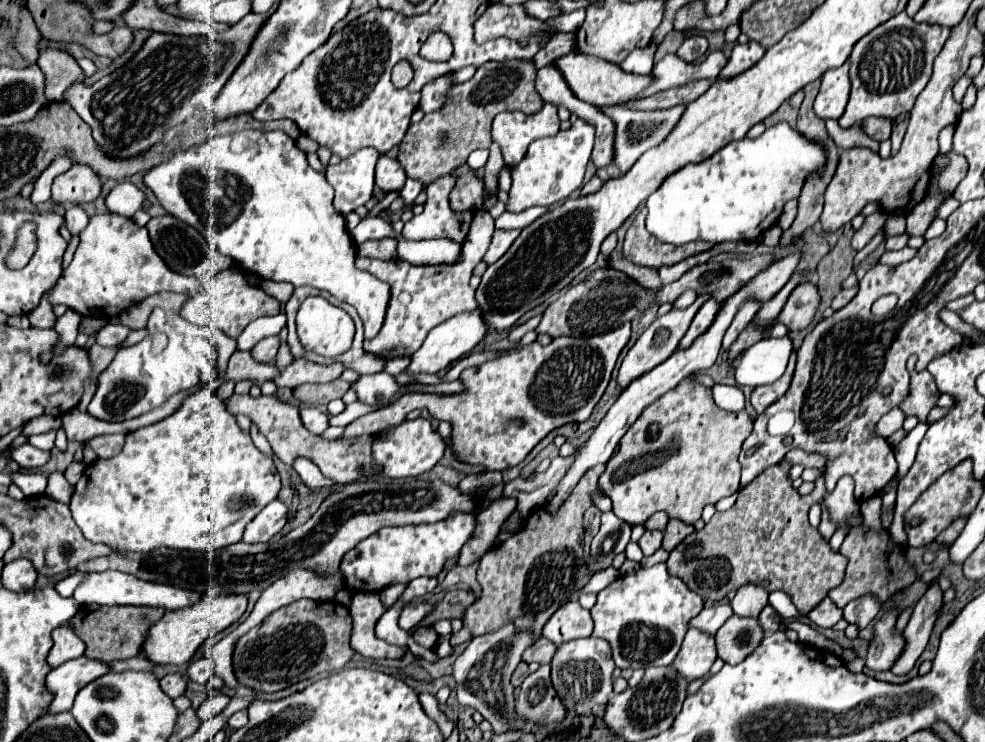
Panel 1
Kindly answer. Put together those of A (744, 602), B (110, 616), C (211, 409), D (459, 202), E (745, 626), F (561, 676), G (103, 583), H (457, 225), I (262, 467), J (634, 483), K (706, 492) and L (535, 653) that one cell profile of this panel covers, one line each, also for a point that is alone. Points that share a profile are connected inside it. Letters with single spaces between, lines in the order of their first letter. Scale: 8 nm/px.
A
B
C I
D
E
F
G
H
J K
L

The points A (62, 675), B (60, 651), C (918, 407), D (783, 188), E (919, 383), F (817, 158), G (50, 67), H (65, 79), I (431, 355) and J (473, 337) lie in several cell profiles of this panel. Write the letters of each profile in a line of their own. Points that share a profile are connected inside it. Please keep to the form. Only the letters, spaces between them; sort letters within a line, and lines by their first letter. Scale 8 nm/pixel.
A
B
C E
D F
G H
I J

